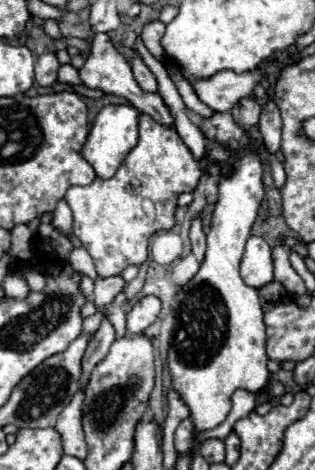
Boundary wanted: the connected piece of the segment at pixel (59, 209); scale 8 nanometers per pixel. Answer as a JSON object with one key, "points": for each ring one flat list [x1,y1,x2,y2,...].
{"points":[[64,199,56,205,56,209,54,209,54,213,52,213,52,225,54,225,54,229,57,229,60,233,70,237,70,241,72,241,74,247,80,247,80,245,82,245,82,243,72,235,72,211,70,211,70,207,68,207,68,203,66,203]]}

